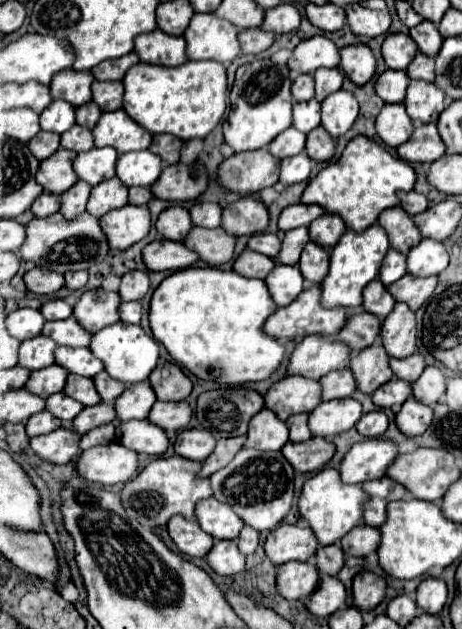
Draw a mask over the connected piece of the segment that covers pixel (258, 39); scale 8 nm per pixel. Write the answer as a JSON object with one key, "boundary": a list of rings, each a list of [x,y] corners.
{"boundary":[[[243,29],[237,39],[241,39],[241,51],[245,55],[257,55],[261,51],[265,51],[267,47],[271,47],[271,43],[275,41],[275,33],[269,31],[261,31],[261,29]]]}

